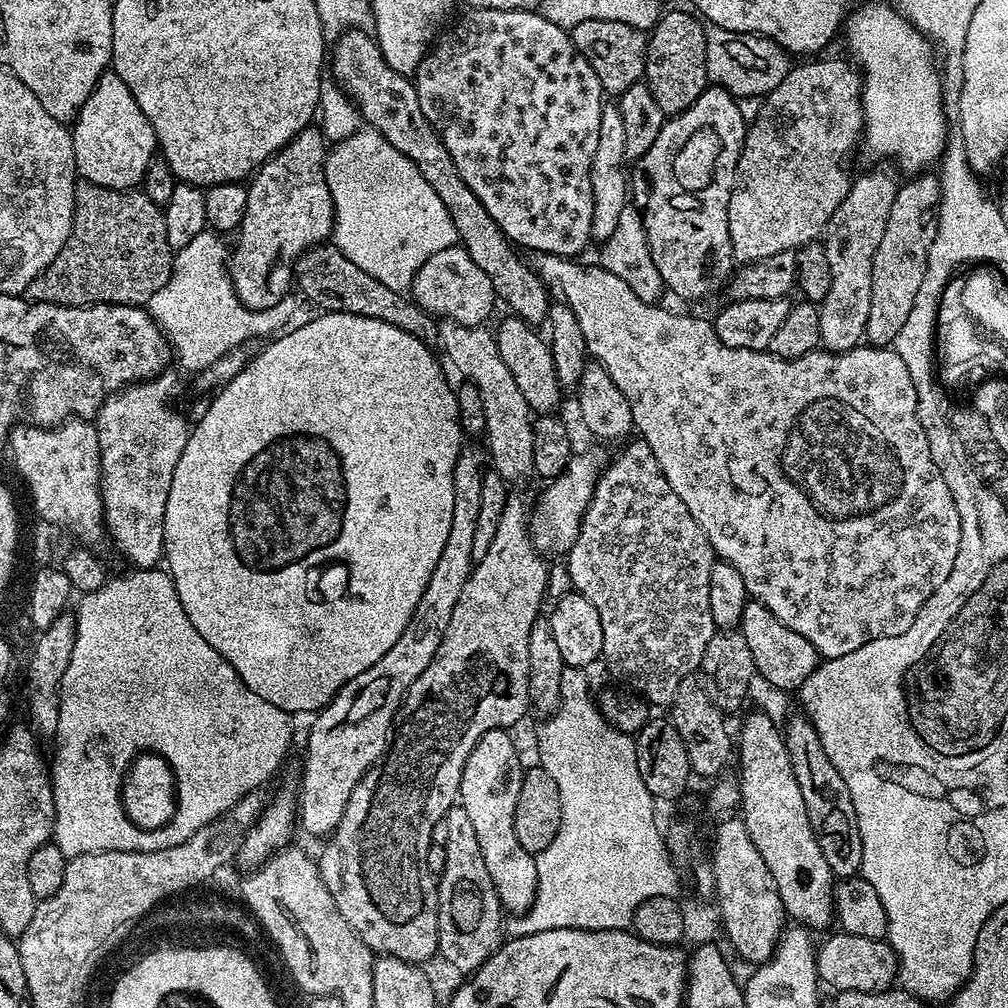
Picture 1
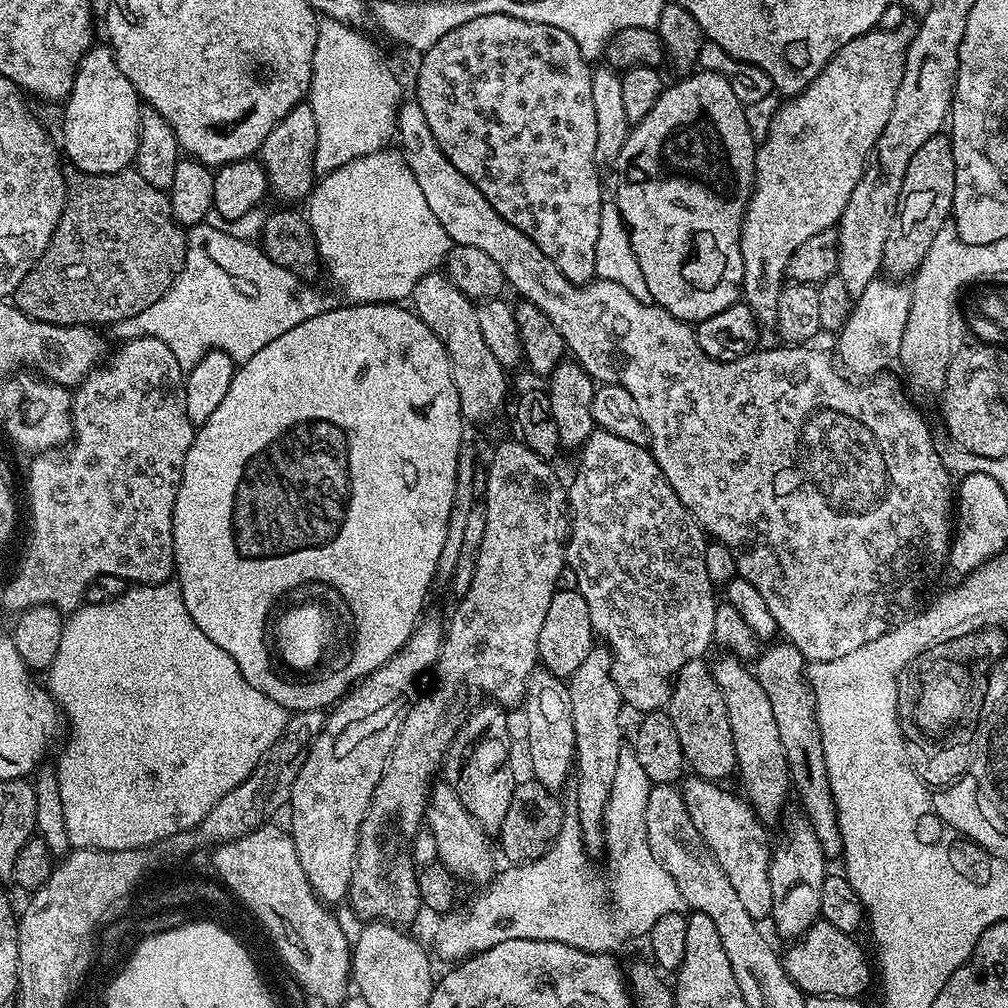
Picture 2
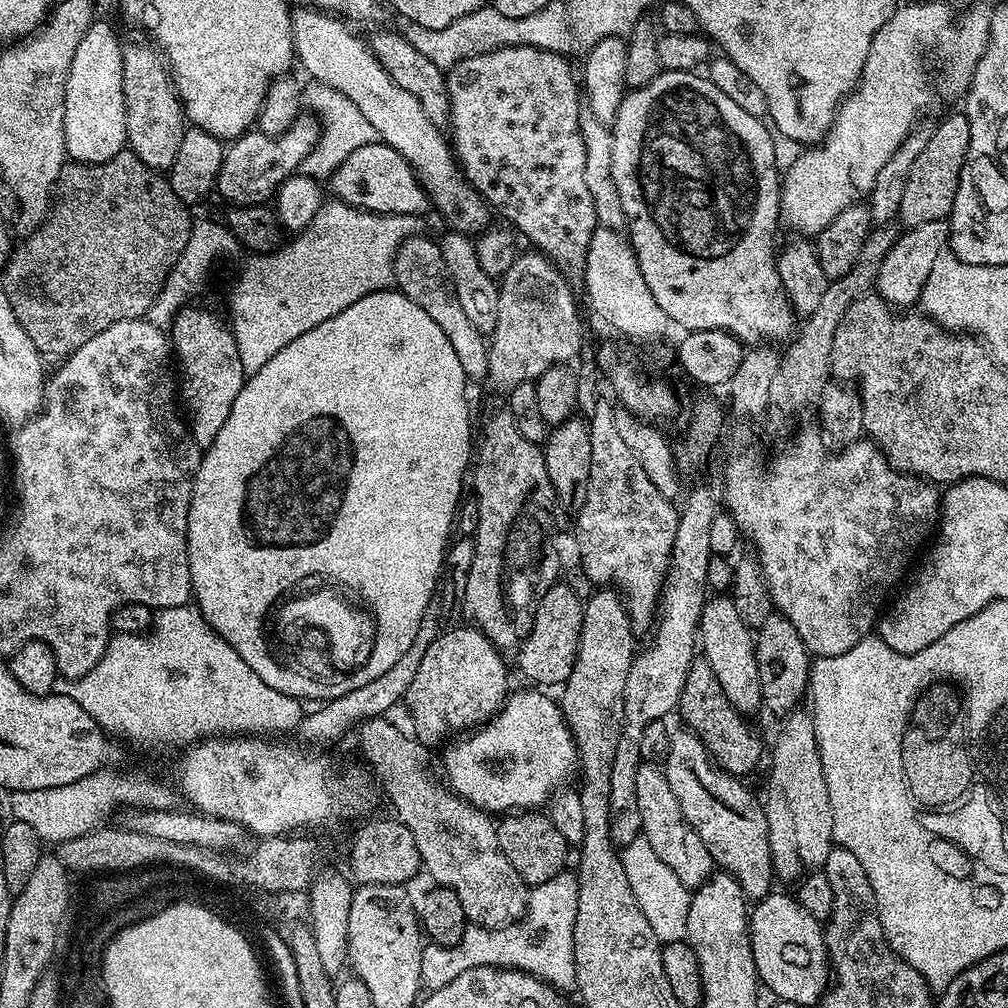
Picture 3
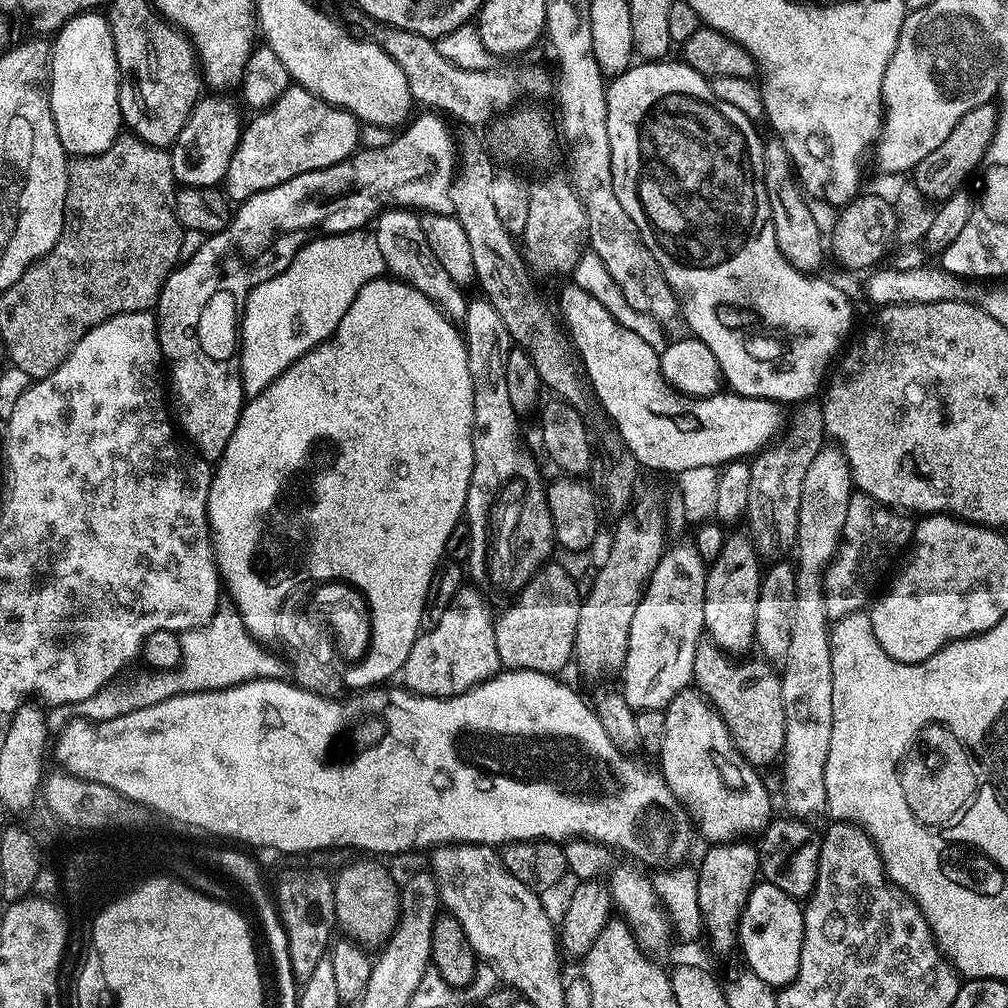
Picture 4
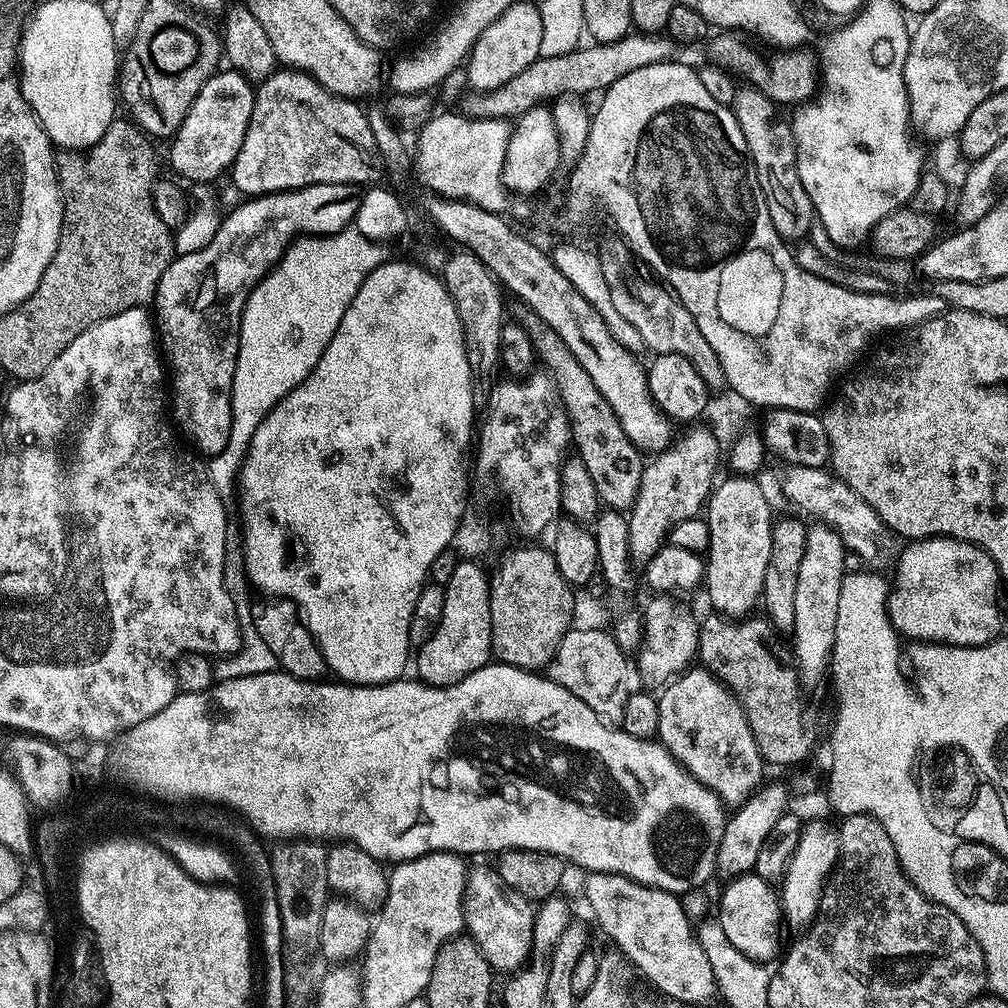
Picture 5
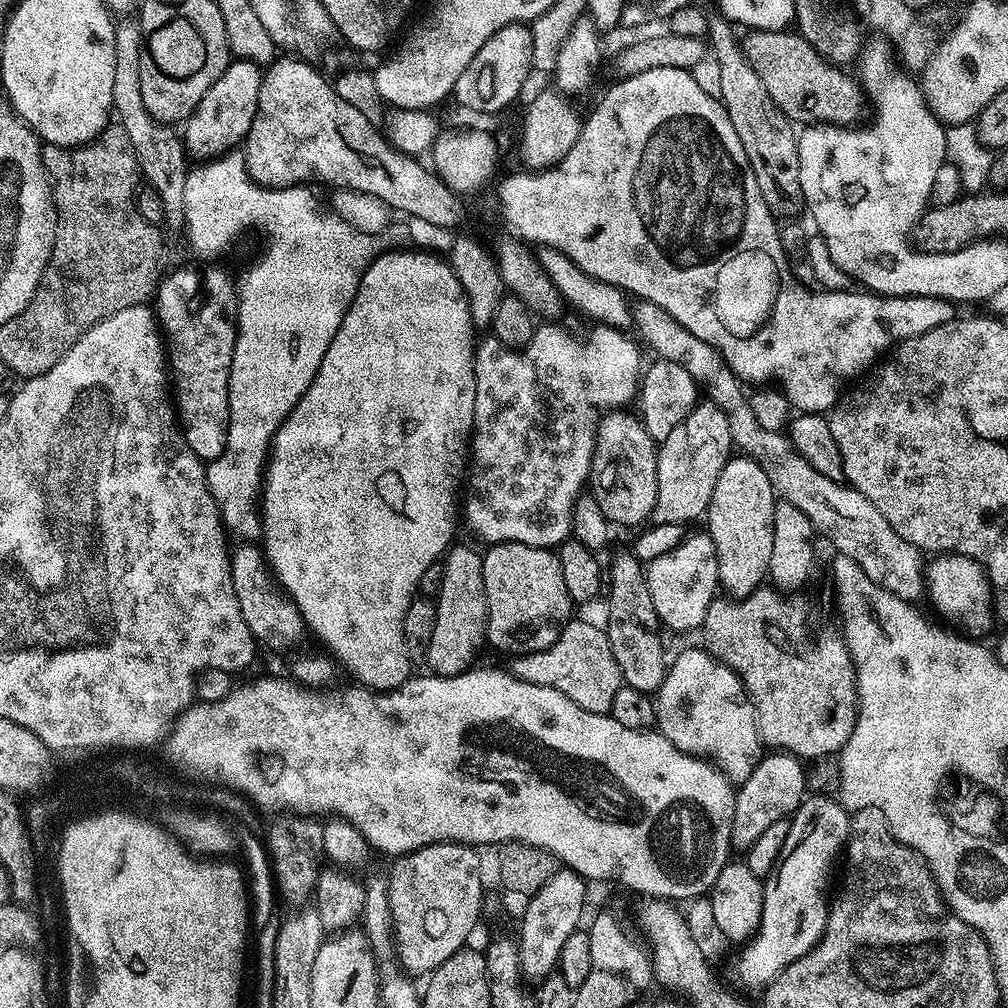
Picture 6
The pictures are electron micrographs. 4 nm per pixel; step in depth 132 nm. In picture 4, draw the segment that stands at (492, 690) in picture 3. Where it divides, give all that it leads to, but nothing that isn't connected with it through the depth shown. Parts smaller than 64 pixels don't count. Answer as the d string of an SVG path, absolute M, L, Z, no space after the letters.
M461 586L439 613L440 621L416 637L402 669L402 684L407 691L418 696L461 696L501 671L494 612L492 616L479 587L468 587Z

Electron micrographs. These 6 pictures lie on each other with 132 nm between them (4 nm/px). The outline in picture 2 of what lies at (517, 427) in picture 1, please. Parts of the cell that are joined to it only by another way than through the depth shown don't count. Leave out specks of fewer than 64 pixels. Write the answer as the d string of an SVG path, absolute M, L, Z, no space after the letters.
M437 270L426 274L414 286L410 297L411 307L416 317L430 330L434 330L436 337L444 343L446 354L450 358L450 370L454 378L454 386L458 390L460 415L465 421L480 424L488 420L504 404L508 396L508 380L506 369L500 365L498 358L494 358L494 350L486 346L482 329L478 326L476 304L443 271Z

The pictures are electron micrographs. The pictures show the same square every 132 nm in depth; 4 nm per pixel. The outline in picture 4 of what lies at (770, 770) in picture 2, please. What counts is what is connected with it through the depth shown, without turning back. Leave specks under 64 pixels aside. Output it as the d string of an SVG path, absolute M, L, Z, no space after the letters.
M744 534L742 536L729 535L722 546L722 554L718 554L718 558L712 564L707 565L706 571L708 577L704 587L704 631L707 639L715 644L720 651L727 654L736 654L734 652L751 653L748 651L753 651L756 639L754 634L754 606L758 602L758 594L760 593L762 562L758 558L749 537Z

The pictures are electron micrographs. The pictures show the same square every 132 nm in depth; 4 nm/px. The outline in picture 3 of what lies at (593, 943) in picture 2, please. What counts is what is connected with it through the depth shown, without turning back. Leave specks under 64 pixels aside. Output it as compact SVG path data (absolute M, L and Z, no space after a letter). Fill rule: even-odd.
M642 838L622 849L622 859L626 878L630 878L630 890L634 890L634 898L638 898L638 906L642 906L642 914L646 914L646 922L650 922L650 930L654 930L661 945L685 939L686 914L690 914L692 898L682 878L678 878L678 874L674 874L658 854L654 854L650 842ZM565 870L554 878L535 885L528 894L528 907L523 917L503 928L465 927L462 938L454 946L444 949L440 944L427 943L422 954L420 979L423 987L432 991L441 989L458 978L458 974L466 974L466 970L474 970L478 966L491 968L511 968L528 972L532 976L552 985L557 990L569 990L576 987L576 967L572 961L572 939L574 938L574 918L576 917L576 877L571 871Z

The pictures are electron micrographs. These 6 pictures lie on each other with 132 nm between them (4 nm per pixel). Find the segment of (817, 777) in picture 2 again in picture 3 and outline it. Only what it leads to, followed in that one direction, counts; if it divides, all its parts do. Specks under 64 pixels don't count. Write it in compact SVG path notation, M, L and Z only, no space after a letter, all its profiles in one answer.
M773 614L766 618L754 636L756 657L758 658L758 682L762 682L763 707L773 708L779 714L787 714L797 707L800 699L808 692L810 653L802 642L794 622L785 616Z

